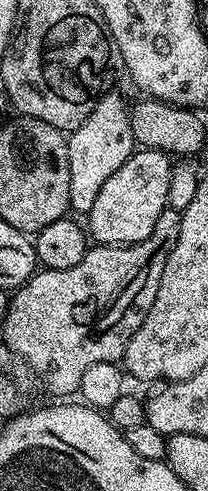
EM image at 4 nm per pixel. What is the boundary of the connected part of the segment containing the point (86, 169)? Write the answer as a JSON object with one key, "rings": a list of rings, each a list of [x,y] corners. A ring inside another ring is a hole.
{"rings":[[[108,91],[89,111],[89,119],[81,123],[81,127],[70,130],[67,137],[69,151],[69,199],[71,209],[86,215],[91,212],[97,191],[121,167],[121,163],[128,161],[137,146],[133,139],[131,126],[131,109],[123,102],[123,97],[116,91]]]}

